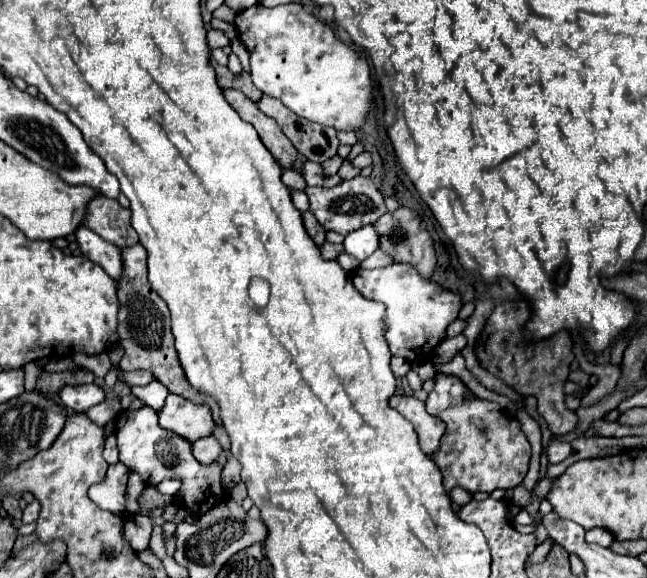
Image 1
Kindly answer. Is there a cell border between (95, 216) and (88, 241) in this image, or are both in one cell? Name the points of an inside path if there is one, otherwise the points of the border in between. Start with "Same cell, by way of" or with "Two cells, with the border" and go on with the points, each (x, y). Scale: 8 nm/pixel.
Two cells, with the border (81, 225), (95, 232), (106, 242), (110, 242), (110, 244), (114, 244), (114, 246), (118, 246), (121, 249)

